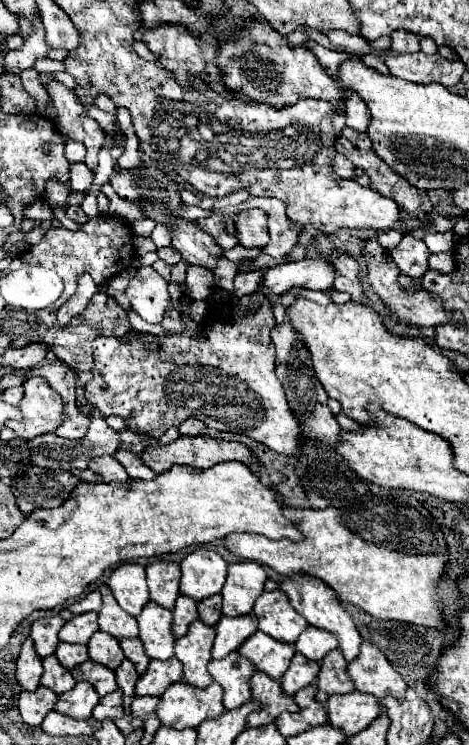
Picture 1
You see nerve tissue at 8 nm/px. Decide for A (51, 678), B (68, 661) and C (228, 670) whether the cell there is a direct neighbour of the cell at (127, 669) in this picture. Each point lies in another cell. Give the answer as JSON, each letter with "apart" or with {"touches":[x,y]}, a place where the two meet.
{"A":"apart","B":"apart","C":"apart"}

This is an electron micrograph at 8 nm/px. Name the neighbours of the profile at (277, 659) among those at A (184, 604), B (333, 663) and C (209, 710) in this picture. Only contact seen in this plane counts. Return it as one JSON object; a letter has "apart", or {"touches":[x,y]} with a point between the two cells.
{"A":"apart","B":"apart","C":"apart"}

